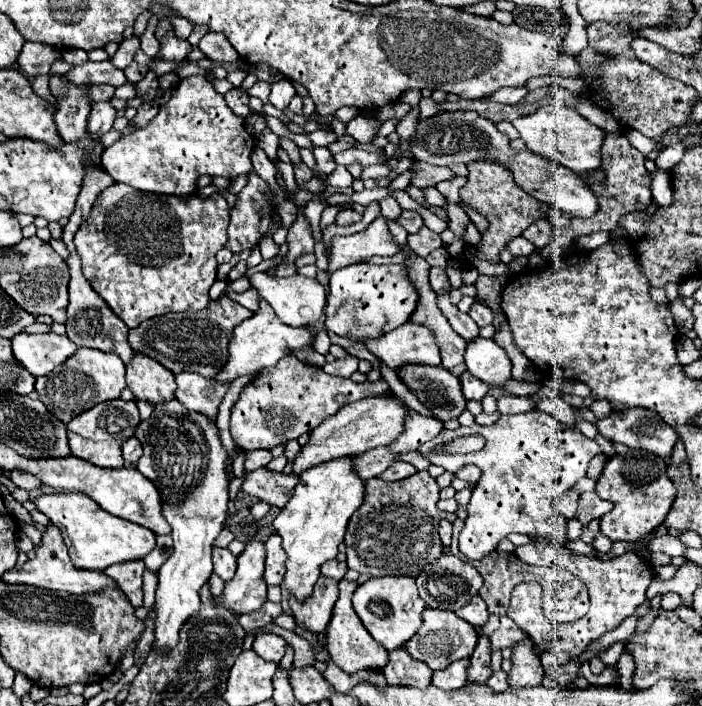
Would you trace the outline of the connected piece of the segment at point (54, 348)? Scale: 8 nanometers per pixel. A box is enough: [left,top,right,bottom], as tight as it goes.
[12,334,78,376]

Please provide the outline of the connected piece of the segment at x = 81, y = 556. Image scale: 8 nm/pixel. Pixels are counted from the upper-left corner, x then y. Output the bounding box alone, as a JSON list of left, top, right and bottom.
[34,492,156,570]

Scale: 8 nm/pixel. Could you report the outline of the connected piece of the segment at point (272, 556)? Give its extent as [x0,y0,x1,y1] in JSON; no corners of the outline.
[264,534,286,586]

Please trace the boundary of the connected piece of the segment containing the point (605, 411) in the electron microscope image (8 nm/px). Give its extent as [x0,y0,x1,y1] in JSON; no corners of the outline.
[590,400,611,419]

